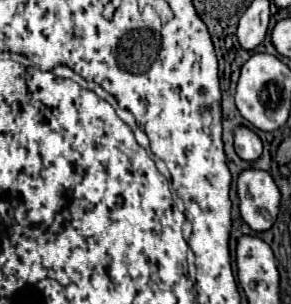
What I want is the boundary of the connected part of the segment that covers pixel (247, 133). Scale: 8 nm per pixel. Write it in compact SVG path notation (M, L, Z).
M237 127L237 131L235 131L235 153L243 161L257 161L263 153L263 143L257 137L257 133L253 133L251 129Z

